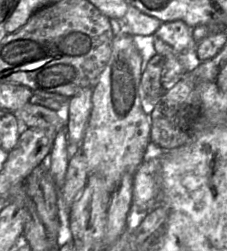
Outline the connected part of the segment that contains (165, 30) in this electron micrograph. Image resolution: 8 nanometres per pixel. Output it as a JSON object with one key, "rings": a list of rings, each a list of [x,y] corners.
{"rings":[[[181,20],[163,22],[153,34],[153,42],[156,53],[162,56],[180,55],[197,45],[193,28]]]}

